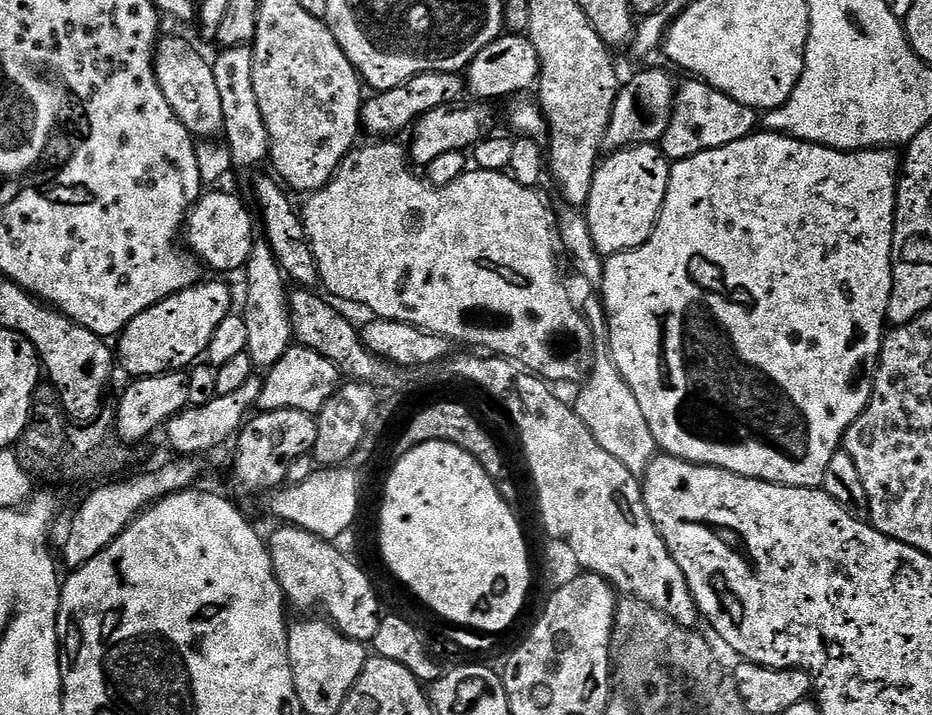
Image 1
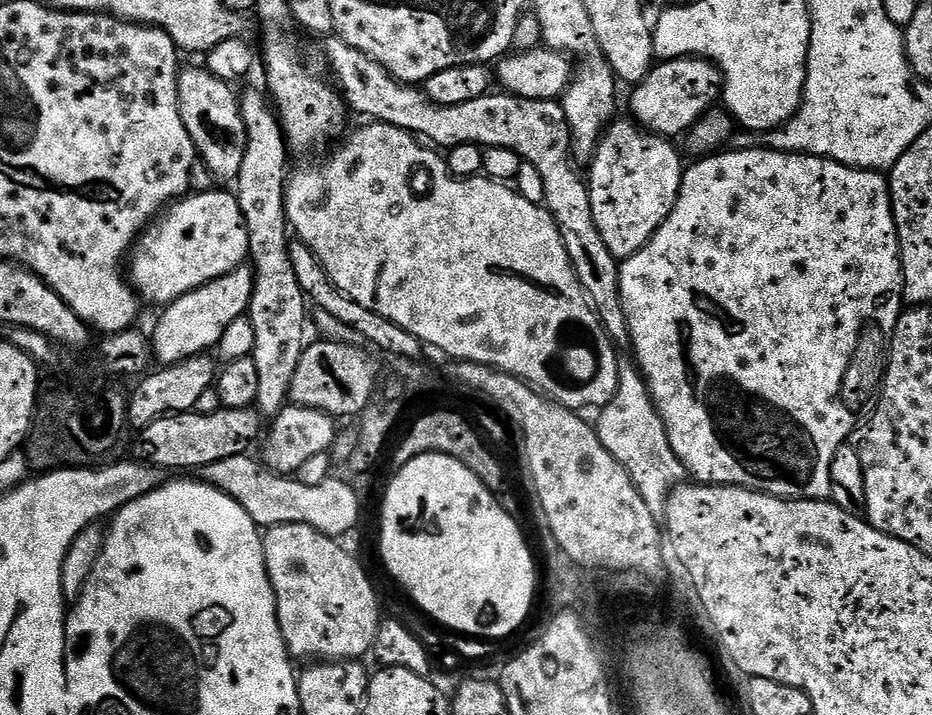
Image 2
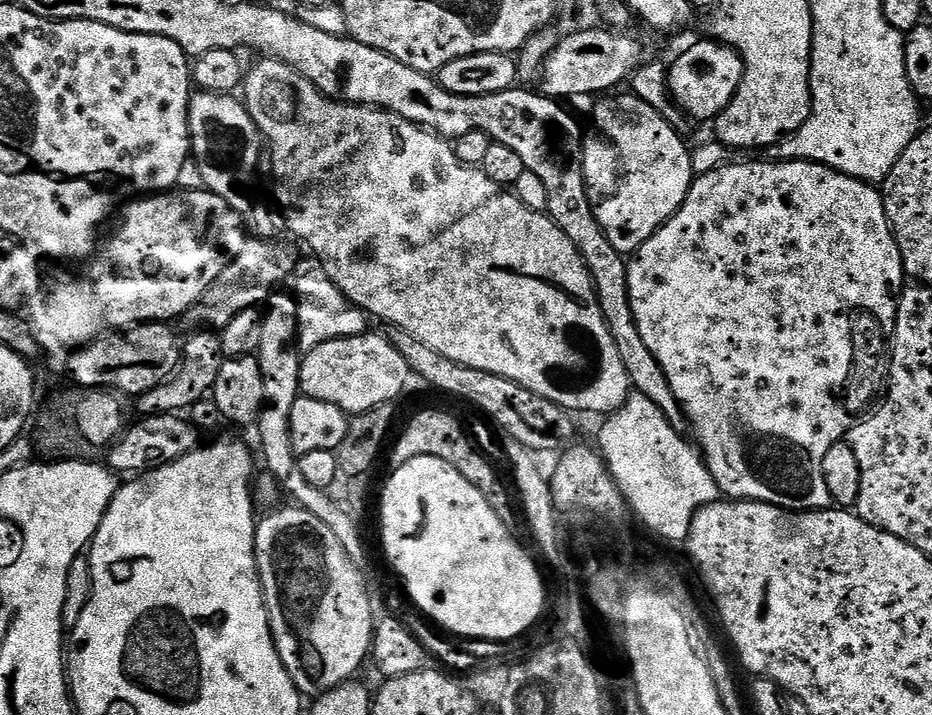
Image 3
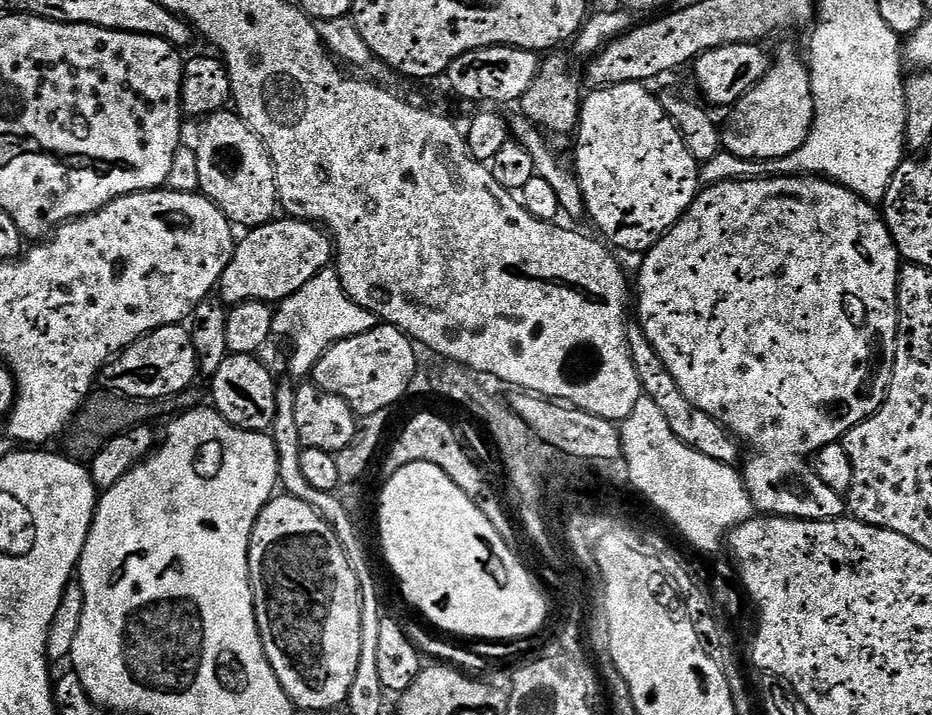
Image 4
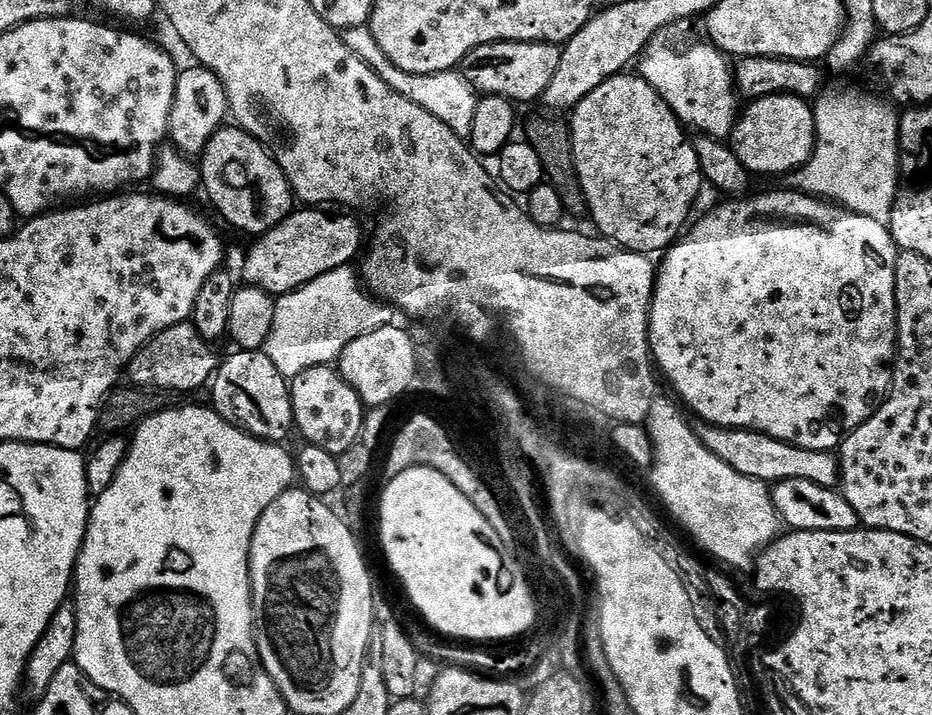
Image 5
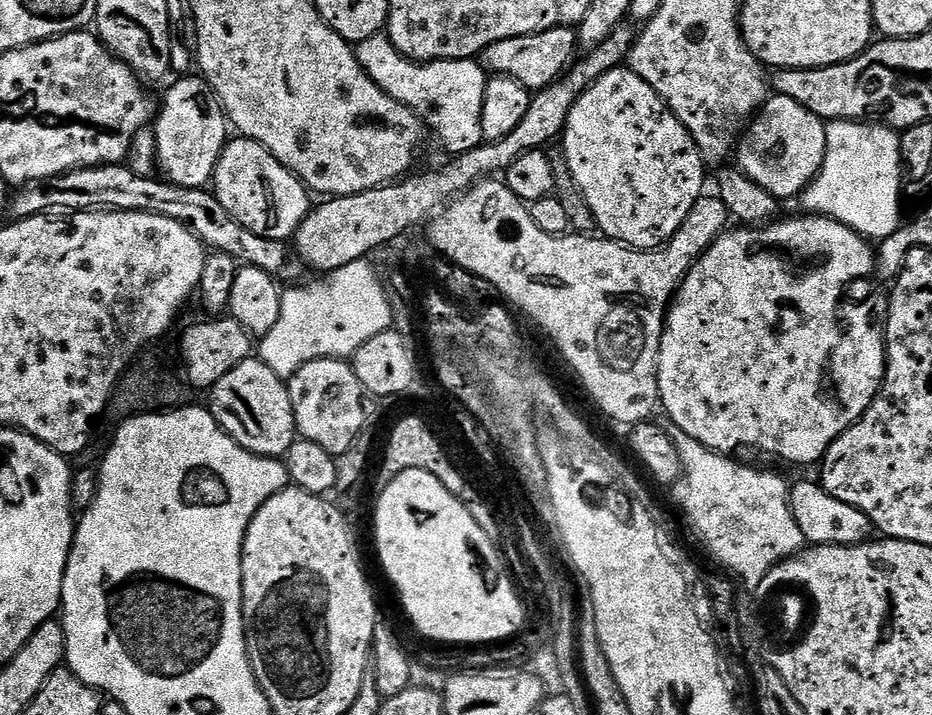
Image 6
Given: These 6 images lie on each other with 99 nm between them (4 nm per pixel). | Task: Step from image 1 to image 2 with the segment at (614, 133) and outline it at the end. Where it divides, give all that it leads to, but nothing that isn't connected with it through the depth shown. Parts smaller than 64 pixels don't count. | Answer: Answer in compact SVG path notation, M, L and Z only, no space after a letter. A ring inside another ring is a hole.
M691 56L665 60L652 67L644 81L631 89L630 116L641 128L657 136L676 138L687 133L715 105L712 103L721 99L723 87L724 76L711 60Z

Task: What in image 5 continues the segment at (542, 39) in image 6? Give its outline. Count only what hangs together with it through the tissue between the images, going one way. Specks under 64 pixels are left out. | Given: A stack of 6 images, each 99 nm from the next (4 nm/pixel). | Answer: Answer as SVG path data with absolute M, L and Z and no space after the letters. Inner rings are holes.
M499 40L496 44L483 44L470 50L458 71L480 96L504 96L513 102L539 101L546 86L550 86L550 78L554 78L554 70L558 70L561 51L561 45L558 44Z

